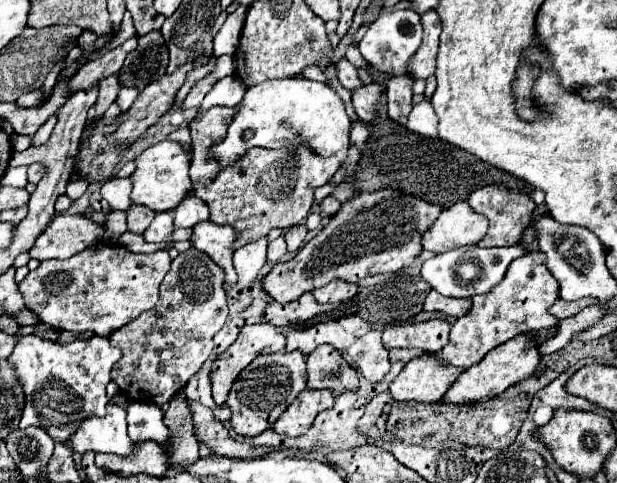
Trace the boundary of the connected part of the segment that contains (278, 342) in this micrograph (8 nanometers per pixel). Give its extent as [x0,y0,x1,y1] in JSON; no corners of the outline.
[211,324,285,406]

